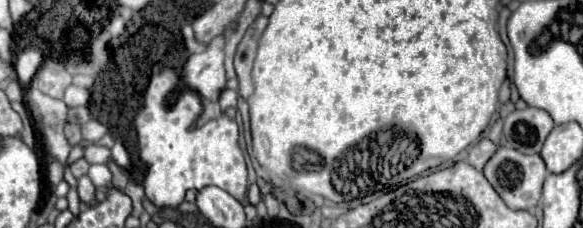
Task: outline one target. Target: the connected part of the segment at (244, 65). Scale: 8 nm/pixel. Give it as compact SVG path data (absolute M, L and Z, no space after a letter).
M259 16L245 32L243 40L237 46L233 64L235 64L235 72L237 72L237 80L239 80L239 96L241 98L249 98L253 92L253 80L251 80L251 68L253 68L253 60L257 54L257 44L259 38L263 34L267 26L267 18Z

